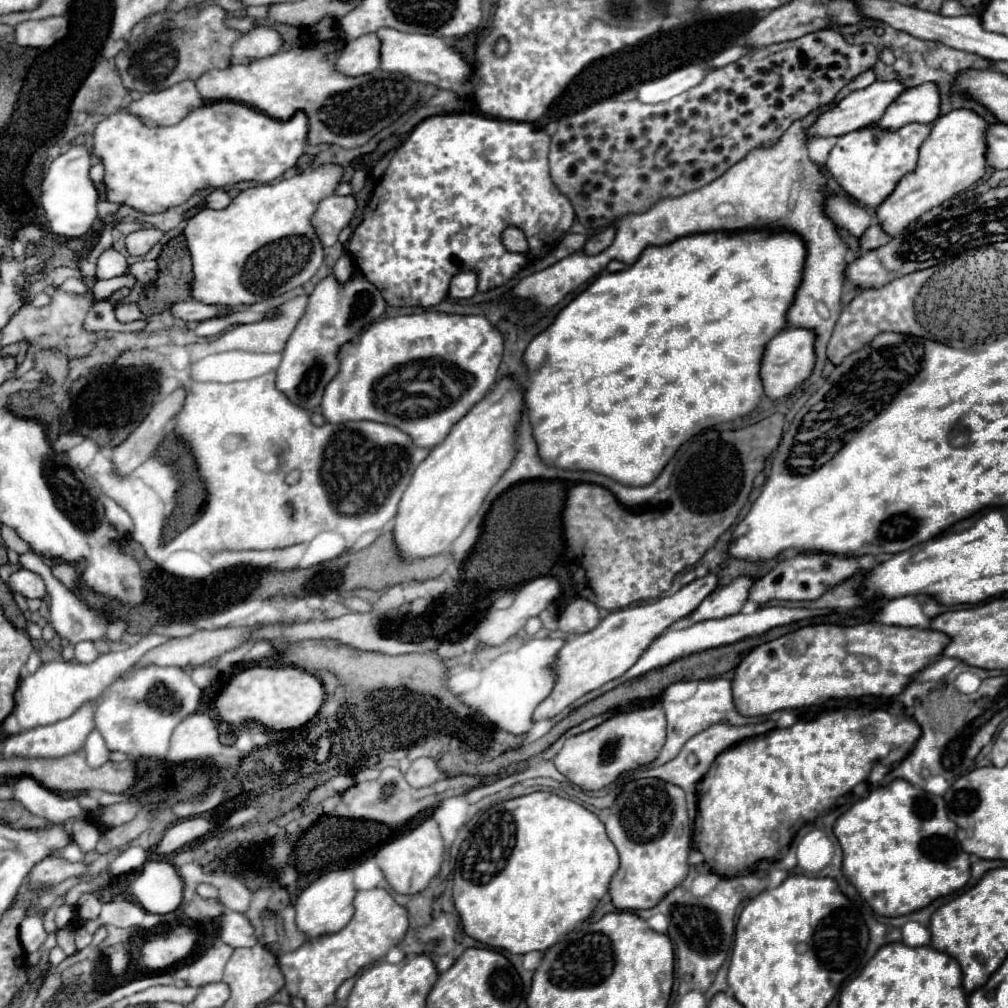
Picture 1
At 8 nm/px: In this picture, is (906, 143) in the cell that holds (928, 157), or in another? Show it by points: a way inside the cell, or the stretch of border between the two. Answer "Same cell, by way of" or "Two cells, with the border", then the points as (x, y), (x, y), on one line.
Two cells, with the border (873, 210), (893, 193), (897, 183), (899, 183), (899, 179), (902, 179), (903, 175), (915, 170), (919, 156), (919, 147), (929, 136), (932, 124)

